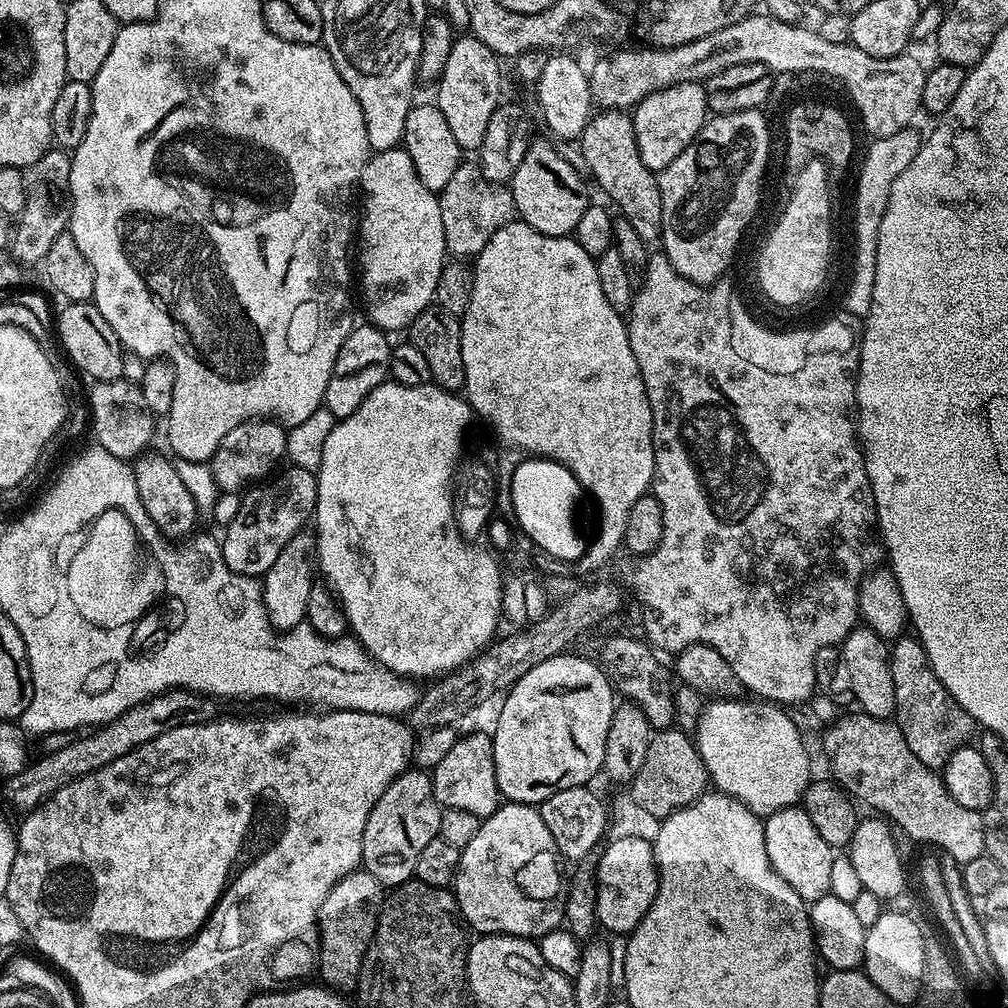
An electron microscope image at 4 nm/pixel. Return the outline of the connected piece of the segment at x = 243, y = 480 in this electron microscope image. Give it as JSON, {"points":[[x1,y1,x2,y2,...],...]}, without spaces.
{"points":[[257,418,242,422,234,426,234,430,226,434,226,438,222,438,218,450,212,455,210,463,214,480,221,493,243,493,249,486,263,481,273,471,271,468,280,459,282,461,285,459,287,450,288,434,285,425,272,418]]}

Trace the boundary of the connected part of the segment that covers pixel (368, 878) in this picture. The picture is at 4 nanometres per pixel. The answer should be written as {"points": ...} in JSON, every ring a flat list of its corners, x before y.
{"points":[[357,870,346,874,326,894,326,902,320,907,320,950,318,953,318,973,325,985,336,990,345,990,357,983,364,965,364,955,368,952,378,926,380,911,386,895,385,885,374,874]]}

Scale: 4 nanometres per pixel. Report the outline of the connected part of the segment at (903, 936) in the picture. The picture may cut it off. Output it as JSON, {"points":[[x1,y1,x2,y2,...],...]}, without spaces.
{"points":[[884,910,878,920,866,929,863,971,897,1006,908,1006,920,995,923,978,923,932,904,912]]}

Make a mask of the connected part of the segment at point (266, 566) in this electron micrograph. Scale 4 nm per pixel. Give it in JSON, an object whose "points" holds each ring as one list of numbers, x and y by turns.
{"points":[[288,466,281,476,275,476,249,487,240,496,234,520,227,524,226,534,222,536,226,566,243,576,263,577,274,566,278,554,282,554,282,546,301,532,316,511,317,473]]}

